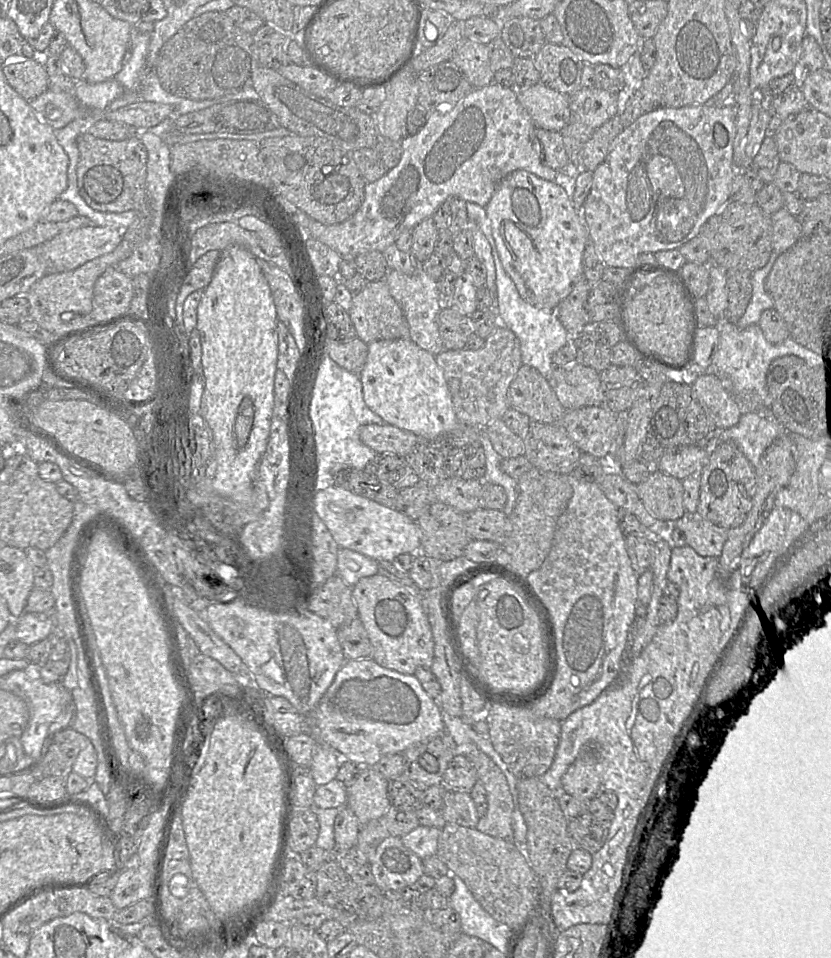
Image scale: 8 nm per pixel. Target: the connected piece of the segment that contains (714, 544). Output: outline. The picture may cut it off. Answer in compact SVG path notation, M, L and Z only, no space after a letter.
M686 511L674 526L685 534L687 545L704 557L719 558L730 532L706 520L697 512Z

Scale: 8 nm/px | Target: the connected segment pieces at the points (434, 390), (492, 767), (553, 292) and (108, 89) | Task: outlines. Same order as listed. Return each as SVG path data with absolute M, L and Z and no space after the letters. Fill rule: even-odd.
M395 339L395 340L380 340L368 344L368 355L366 363L359 373L359 377L362 383L363 398L366 405L378 416L382 418L384 423L395 426L405 431L412 432L418 435L422 440L438 441L445 435L454 431L459 424L457 416L455 414L450 391L443 375L441 368L436 362L436 356L432 355L428 351L422 349L415 344L411 339Z
M473 750L466 757L475 767L478 780L487 792L488 810L485 816L479 818L476 828L490 836L514 841L514 804L505 775L492 759L480 750Z
M517 170L506 176L485 210L491 221L492 236L503 268L522 299L538 309L556 310L574 284L584 277L583 254L590 240L582 212L575 208L564 188L525 170Z
M115 79L101 83L75 81L74 95L90 111L106 111L108 105L124 92L123 86Z

